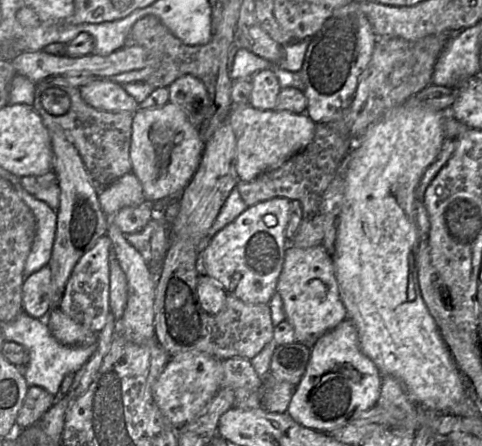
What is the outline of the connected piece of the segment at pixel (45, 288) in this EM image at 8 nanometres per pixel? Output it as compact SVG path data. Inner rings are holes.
M49 265L24 279L22 286L23 311L30 317L45 319L50 311L52 273Z

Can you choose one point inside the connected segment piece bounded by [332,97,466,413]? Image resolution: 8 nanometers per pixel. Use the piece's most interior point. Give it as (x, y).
(374, 258)

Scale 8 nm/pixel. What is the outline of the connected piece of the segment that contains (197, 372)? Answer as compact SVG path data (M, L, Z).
M198 352L171 357L152 387L153 399L168 422L179 429L201 413L220 389L222 361Z

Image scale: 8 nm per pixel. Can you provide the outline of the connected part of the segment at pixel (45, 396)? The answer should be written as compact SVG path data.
M30 386L16 418L16 429L27 428L39 421L55 399L42 387Z

